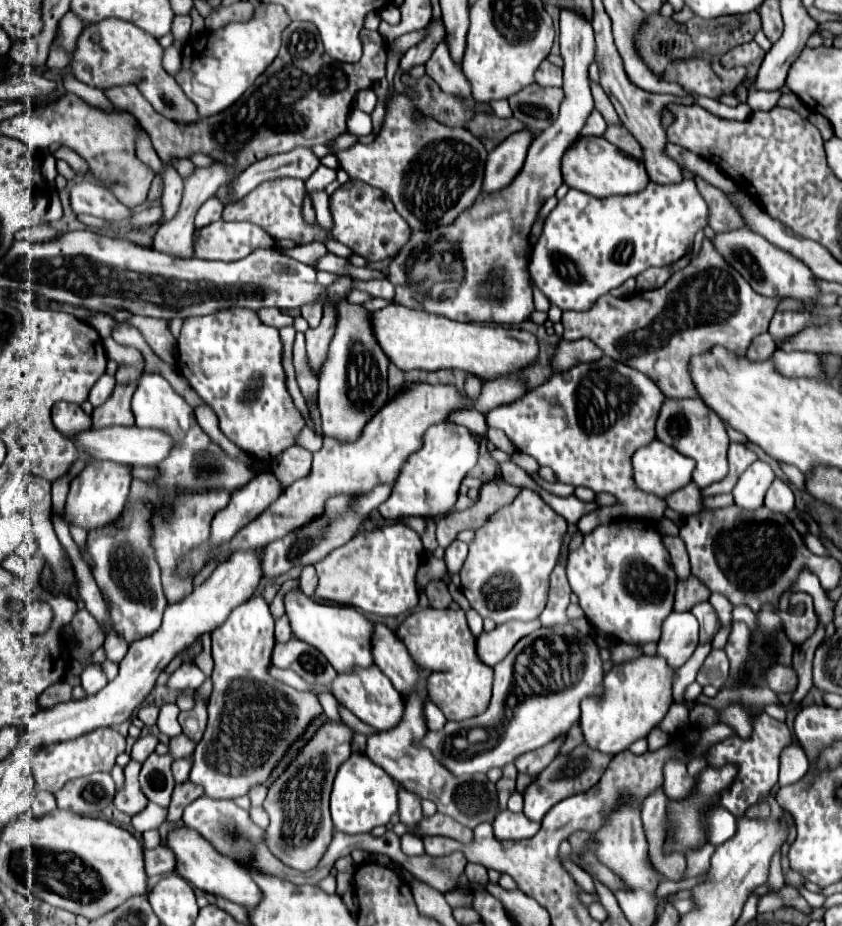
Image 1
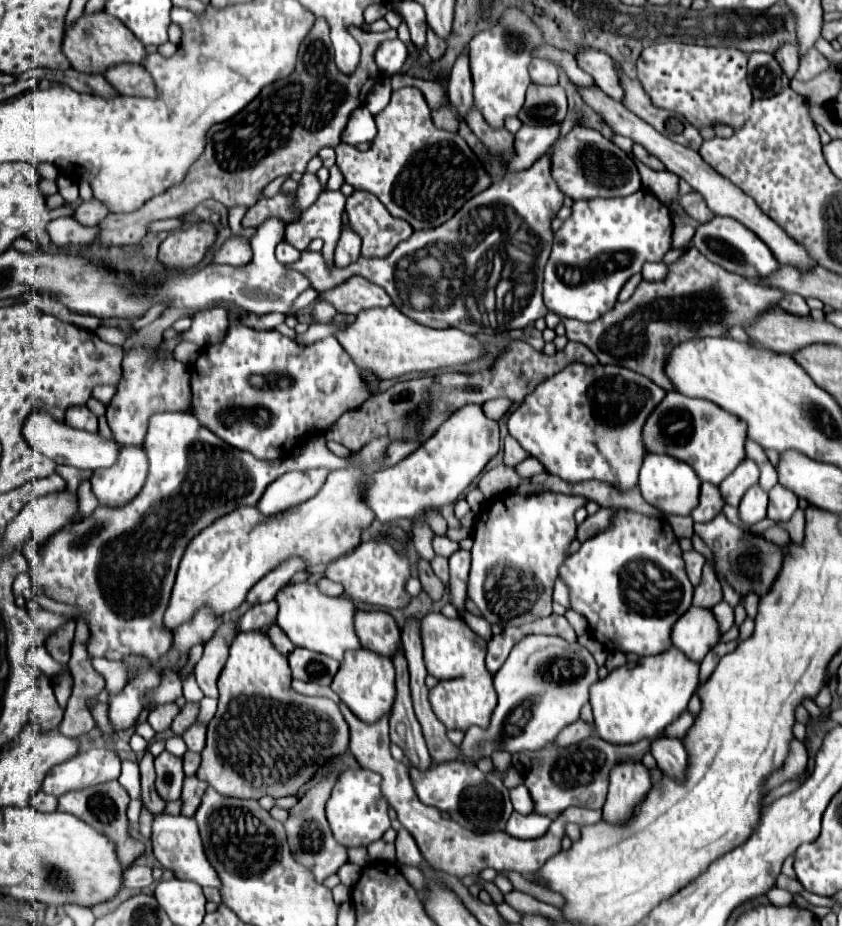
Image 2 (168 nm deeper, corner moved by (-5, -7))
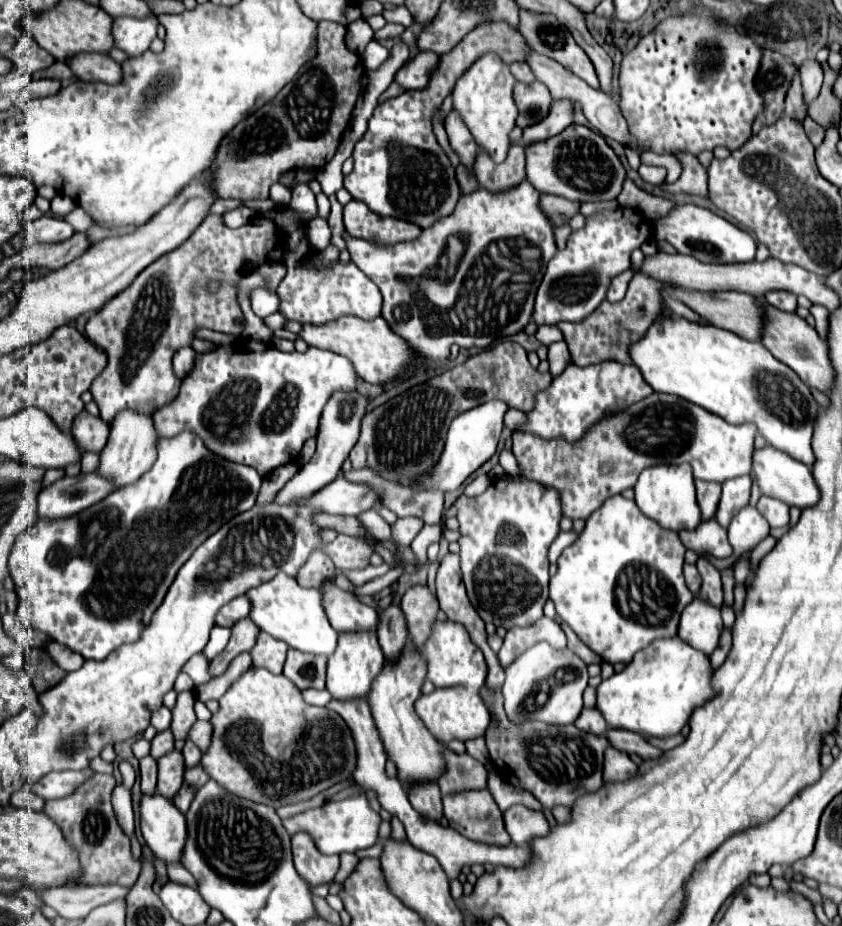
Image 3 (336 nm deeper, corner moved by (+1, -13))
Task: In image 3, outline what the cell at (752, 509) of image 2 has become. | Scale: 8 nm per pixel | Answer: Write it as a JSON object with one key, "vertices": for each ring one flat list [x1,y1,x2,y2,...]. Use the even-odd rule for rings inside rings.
{"vertices":[[745,506,729,524,729,544,733,546,732,556,718,561,706,554,703,557,721,571,731,567,741,554,751,552,767,536,769,536,769,522,757,512,757,508]]}

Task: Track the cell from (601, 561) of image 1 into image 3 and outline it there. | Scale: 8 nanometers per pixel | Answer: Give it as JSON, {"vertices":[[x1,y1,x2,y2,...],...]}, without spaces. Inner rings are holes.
{"vertices":[[611,496,595,510,579,534,579,538,563,550,557,560,557,574,549,582,549,596,555,602,557,614,573,628,603,662,631,662,633,654,647,648,655,638,677,634,683,608,693,600,693,594,683,580,685,546,677,532,661,528,657,522,643,516,635,500]]}

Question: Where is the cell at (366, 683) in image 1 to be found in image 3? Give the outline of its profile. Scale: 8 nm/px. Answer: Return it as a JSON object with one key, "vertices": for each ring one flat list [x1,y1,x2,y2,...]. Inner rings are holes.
{"vertices":[[369,630,361,632,339,632,337,650,327,658,327,690,337,700,367,698,373,678,381,672,385,656,377,642,377,634]]}

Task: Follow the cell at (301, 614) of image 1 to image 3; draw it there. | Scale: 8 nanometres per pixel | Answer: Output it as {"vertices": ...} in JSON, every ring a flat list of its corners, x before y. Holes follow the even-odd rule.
{"vertices":[[277,574,273,580,251,588,245,592,251,602,251,620,267,634,277,640,283,640,287,646,311,652,311,654,333,654,337,648,337,632,329,624,323,608,321,608,321,592,315,588,303,588,295,582,295,578]]}

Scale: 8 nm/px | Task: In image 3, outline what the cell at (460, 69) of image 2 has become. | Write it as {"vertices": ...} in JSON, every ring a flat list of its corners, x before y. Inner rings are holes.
{"vertices":[[451,110,451,114,445,120,445,130,453,152,459,156,459,162,467,170,473,170,473,162,477,158,477,144,473,136,469,136,469,130,465,128,465,124,461,124,461,118,457,116,457,112]]}

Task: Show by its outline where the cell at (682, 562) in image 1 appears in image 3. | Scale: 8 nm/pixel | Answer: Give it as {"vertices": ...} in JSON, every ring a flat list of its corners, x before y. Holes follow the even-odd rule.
{"vertices":[[685,564,685,582,687,582,687,588,689,588,693,594,699,592,699,588,701,588,701,576,699,576,697,568,691,566,691,564]]}

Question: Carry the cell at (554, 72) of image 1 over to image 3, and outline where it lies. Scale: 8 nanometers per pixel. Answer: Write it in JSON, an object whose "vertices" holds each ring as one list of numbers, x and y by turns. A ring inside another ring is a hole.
{"vertices":[[513,62,513,64,509,64,509,70,511,70,511,74,515,76,515,80,519,80,519,82,523,82,523,84,531,84,531,82,535,80,531,68,527,68,525,62]]}

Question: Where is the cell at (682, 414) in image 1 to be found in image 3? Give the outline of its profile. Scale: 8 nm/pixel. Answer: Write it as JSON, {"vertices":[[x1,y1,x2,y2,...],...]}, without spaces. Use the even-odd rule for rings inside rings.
{"vertices":[[653,392,651,396,627,406,625,410,603,416,597,424,593,424,581,440,567,442,565,438,541,440,541,436,529,432,513,432,513,454,517,452,517,464,523,478,539,482,547,488,555,488,561,496,561,512,571,520,587,518,593,514,605,498,621,494,627,488,633,488,641,470,657,464,691,464,693,476,709,482,725,482,729,478,751,474,751,454,753,454,753,440,757,434,757,426,753,424,729,424,721,420,721,416,689,402,681,400,673,394]]}

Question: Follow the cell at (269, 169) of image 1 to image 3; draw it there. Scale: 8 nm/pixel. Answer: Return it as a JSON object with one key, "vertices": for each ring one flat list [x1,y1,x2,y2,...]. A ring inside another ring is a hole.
{"vertices":[[307,182,295,184,293,186,293,198,289,206,299,212,303,218,315,218,317,216,317,204,315,204,315,194,311,192]]}

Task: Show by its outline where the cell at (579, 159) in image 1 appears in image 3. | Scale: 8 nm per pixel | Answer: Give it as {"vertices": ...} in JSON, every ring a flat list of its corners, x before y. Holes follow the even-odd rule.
{"vertices":[[571,124,561,134,551,136,541,142,533,142,525,148,525,172,527,180,535,190,543,194,563,196,567,200,577,202,599,202,613,200,621,192,621,184,625,180,625,170,617,158,617,154,609,148,605,138,581,124]]}

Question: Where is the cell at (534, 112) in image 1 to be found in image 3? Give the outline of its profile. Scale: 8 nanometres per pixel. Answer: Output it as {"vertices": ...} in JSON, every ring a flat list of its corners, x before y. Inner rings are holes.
{"vertices":[[535,80,531,84,517,82,515,88,513,88,513,100,515,100,517,108,519,108,517,126,527,128,527,126,537,124,537,122,541,122,545,118,553,98,551,98,547,86,541,84,539,80]]}

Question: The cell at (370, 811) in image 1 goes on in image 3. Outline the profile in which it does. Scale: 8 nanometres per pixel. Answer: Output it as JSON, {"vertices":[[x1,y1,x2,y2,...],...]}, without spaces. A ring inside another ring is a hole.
{"vertices":[[361,794,361,796,341,800,337,804,327,802,321,808,305,810,297,816,283,820,283,824,285,824,285,828,291,836,297,834,297,832,307,832,313,838,319,852,323,852,323,854,343,854,343,852,355,852,355,850,373,846,377,842,377,830,379,830,379,824,381,824,381,816,369,808,365,794]]}

